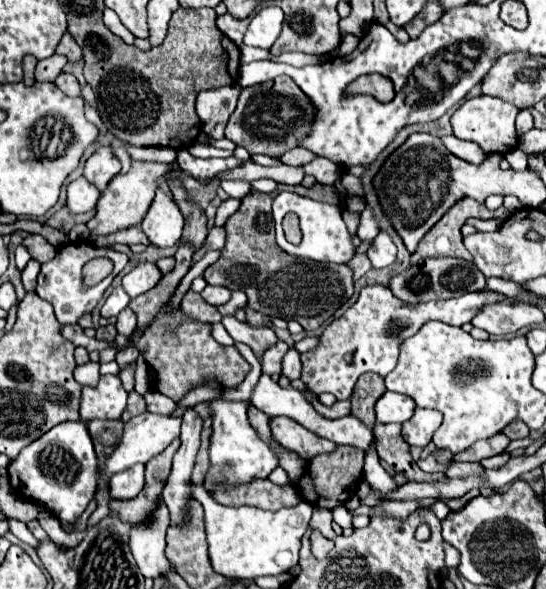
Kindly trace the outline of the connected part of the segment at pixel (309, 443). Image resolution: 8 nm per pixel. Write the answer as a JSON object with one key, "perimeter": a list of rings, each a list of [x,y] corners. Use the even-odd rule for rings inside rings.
{"perimeter":[[[275,416],[275,418],[269,418],[269,424],[271,424],[273,438],[279,444],[283,444],[285,448],[297,452],[303,460],[309,460],[309,458],[313,458],[317,454],[335,450],[333,442],[315,436],[313,432],[309,432],[301,424],[295,424],[295,420],[291,420],[291,418]]]}

